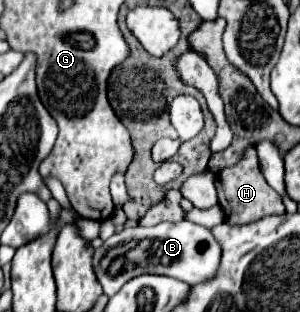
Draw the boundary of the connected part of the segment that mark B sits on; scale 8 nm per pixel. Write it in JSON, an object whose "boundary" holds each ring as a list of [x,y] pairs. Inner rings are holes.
{"boundary":[[[181,220],[181,222],[163,222],[151,228],[135,226],[123,228],[103,242],[101,248],[93,250],[93,270],[99,284],[103,286],[105,296],[113,296],[125,282],[141,274],[163,274],[187,284],[199,284],[215,276],[219,268],[221,248],[215,242],[209,228]],[[107,254],[111,254],[107,258]]]}

